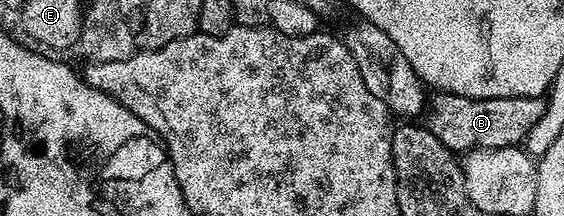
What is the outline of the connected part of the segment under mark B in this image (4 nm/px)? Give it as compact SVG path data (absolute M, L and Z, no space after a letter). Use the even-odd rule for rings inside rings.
M437 92L428 99L423 125L435 136L439 136L439 140L443 140L447 149L454 152L507 148L526 141L531 128L535 127L539 118L543 116L545 106L544 97L468 98Z

